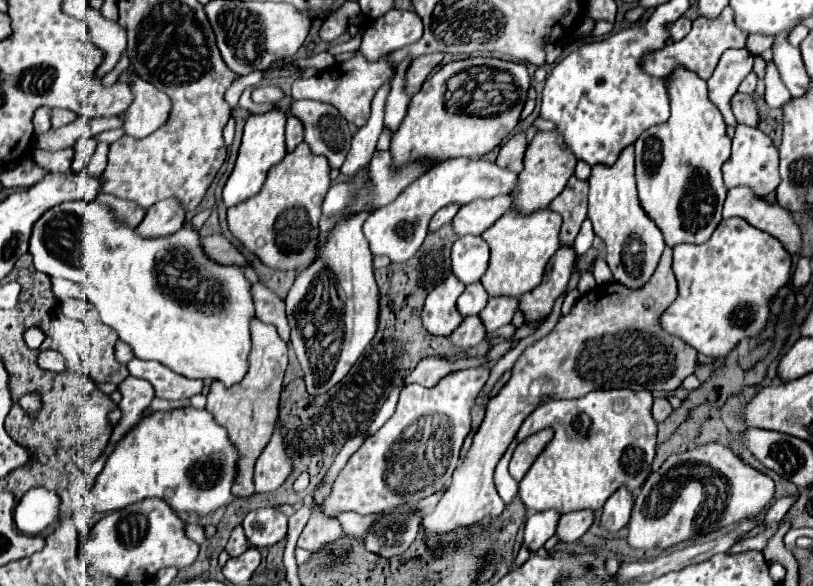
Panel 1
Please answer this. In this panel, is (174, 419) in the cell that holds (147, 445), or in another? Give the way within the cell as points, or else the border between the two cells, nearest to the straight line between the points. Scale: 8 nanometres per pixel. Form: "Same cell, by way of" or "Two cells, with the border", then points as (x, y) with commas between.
Same cell, by way of (162, 432)

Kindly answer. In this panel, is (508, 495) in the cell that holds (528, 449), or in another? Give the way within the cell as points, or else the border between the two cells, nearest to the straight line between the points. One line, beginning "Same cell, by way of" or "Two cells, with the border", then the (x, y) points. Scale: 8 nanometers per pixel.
Two cells, with the border (518, 441), (519, 445), (515, 448), (511, 462), (509, 462), (509, 474), (519, 483)

